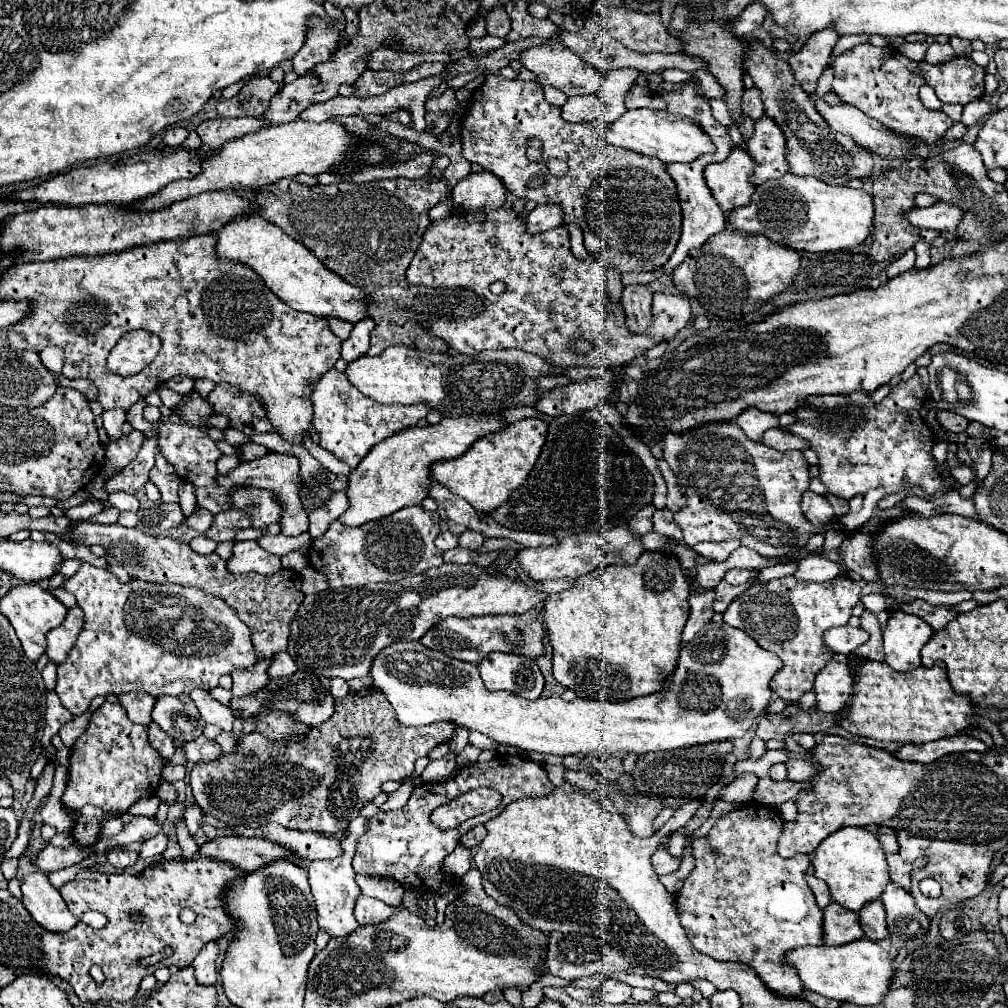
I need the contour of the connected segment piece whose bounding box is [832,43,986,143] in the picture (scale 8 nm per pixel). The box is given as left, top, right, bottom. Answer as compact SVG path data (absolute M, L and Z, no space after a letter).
M870 43L856 45L850 51L838 55L832 63L834 67L834 83L832 93L840 97L842 103L854 105L860 111L864 111L868 117L880 121L884 127L890 127L890 131L898 131L902 135L912 135L922 139L924 143L936 143L946 129L950 127L950 119L942 113L928 111L922 107L922 101L918 97L918 89L922 85L930 87L944 87L944 75L942 73L968 73L966 81L962 81L962 87L976 87L976 99L984 95L984 67L976 65L972 59L966 57L954 57L954 61L946 65L930 65L926 61L912 61L904 57L894 47L874 47Z

